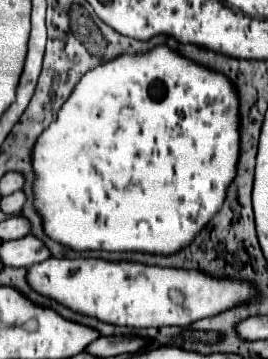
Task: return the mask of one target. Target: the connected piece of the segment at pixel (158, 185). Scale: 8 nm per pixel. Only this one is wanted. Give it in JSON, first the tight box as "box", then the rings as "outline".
{"box":[31,44,241,256],"outline":[[[159,44],[143,54],[123,54],[123,58],[113,58],[111,62],[103,62],[95,66],[77,82],[71,96],[59,108],[57,120],[53,120],[47,126],[47,130],[39,134],[31,152],[31,166],[35,172],[33,206],[41,216],[45,234],[51,240],[59,242],[61,246],[67,246],[69,250],[75,252],[105,250],[105,252],[143,252],[143,254],[171,256],[187,248],[195,240],[195,234],[199,234],[199,230],[203,230],[203,226],[207,226],[207,222],[211,222],[211,218],[219,214],[223,202],[227,200],[227,188],[237,176],[239,146],[241,146],[239,106],[241,100],[237,86],[231,78],[227,78],[227,74],[215,74],[215,70],[207,70],[207,66],[199,66],[199,62],[191,62],[191,58],[183,58],[181,54],[175,54],[175,50],[171,50],[167,44]]]}

